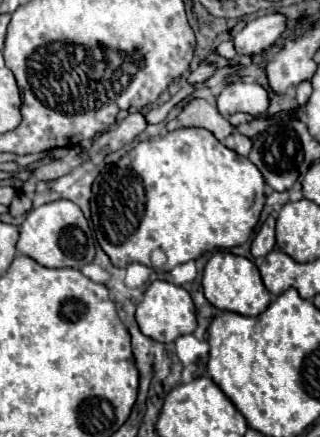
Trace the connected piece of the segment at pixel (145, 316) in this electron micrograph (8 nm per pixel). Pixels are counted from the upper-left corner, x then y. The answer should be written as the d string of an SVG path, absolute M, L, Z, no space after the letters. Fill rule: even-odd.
M153 281L145 295L143 301L137 305L137 323L143 335L159 341L159 343L171 343L181 335L193 333L197 329L197 317L195 317L195 305L191 301L191 295L169 281Z

